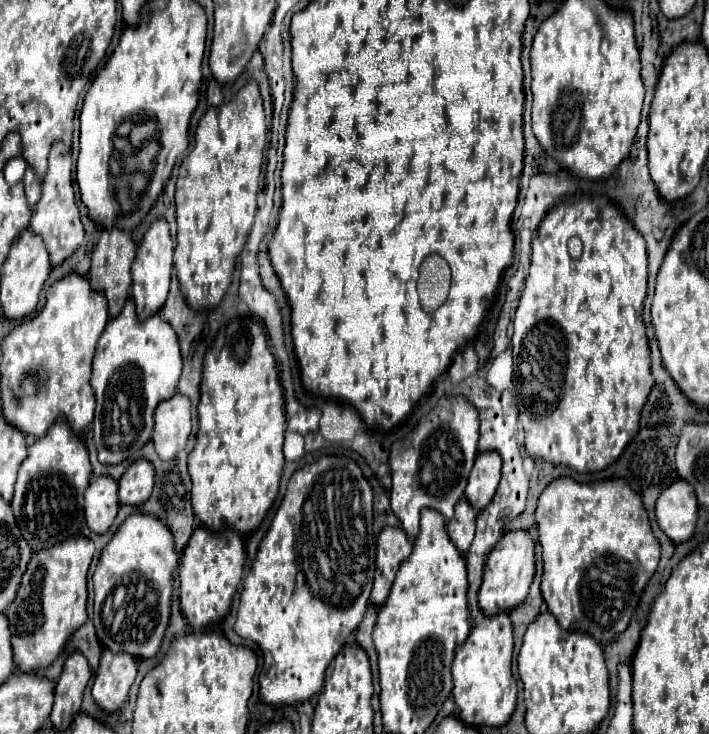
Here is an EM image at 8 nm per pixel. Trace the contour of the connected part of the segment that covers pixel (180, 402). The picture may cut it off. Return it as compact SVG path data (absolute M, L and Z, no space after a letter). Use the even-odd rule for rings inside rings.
M183 394L161 402L155 410L153 444L161 460L175 458L191 434L191 402Z

